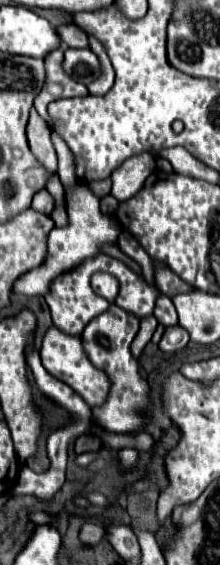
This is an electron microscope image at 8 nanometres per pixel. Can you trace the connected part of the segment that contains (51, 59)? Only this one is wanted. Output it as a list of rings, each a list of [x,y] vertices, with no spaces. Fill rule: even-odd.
[[[53,50],[53,54],[47,54],[45,58],[45,84],[39,96],[34,100],[34,107],[38,114],[52,127],[53,119],[47,111],[47,106],[57,98],[73,98],[73,96],[85,96],[87,86],[73,82],[73,78],[67,78],[67,74],[61,68],[61,56],[59,50]]]

